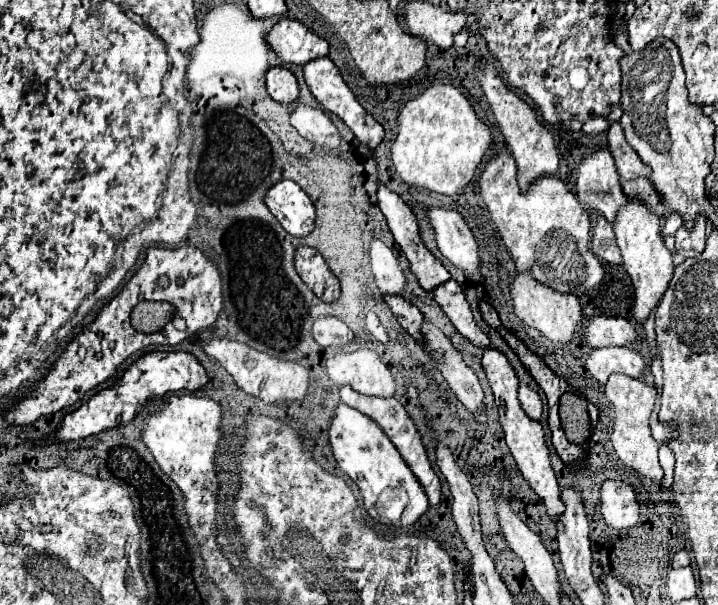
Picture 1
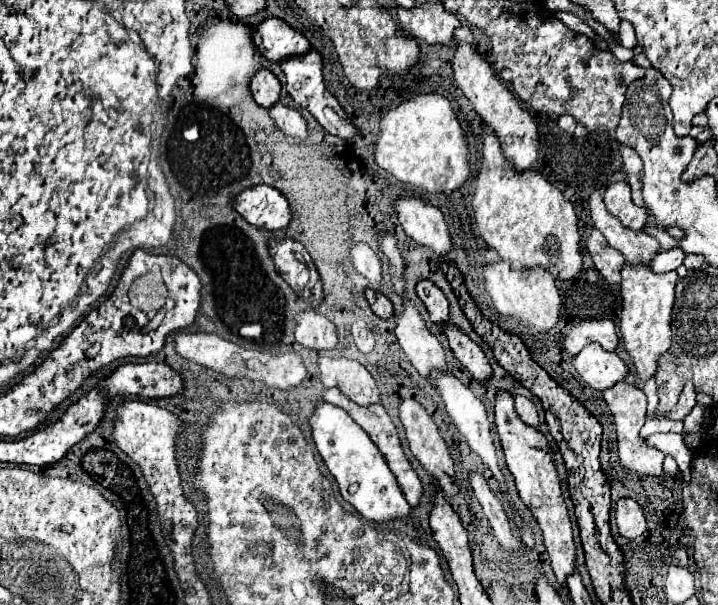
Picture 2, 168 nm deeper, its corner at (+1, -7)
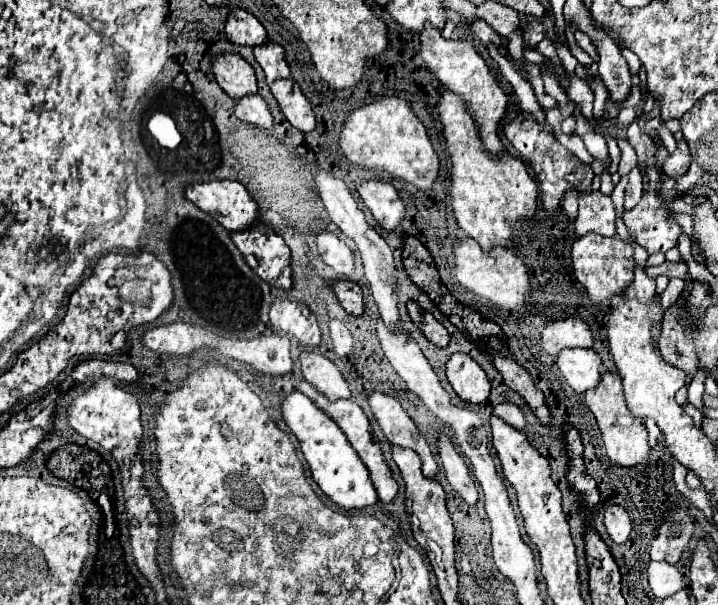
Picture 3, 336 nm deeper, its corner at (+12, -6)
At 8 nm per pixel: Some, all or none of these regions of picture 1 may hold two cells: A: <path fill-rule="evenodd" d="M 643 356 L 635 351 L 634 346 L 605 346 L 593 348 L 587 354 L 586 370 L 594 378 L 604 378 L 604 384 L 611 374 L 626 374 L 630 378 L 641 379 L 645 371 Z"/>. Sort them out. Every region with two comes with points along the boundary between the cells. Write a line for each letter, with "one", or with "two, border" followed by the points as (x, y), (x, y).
A: one

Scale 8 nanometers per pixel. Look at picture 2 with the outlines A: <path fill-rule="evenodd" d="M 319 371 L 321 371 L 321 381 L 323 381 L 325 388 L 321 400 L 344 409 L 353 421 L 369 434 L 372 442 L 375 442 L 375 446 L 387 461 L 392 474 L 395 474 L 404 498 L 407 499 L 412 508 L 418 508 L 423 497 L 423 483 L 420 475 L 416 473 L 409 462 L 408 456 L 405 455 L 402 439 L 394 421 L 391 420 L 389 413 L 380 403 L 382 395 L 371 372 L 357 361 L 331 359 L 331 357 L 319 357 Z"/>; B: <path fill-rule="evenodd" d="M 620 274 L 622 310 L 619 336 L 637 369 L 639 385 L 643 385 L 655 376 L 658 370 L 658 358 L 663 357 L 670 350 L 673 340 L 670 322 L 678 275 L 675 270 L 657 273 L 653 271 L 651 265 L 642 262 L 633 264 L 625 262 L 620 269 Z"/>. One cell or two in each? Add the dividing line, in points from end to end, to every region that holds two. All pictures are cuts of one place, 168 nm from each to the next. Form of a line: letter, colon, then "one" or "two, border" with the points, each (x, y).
A: two, border (325, 389), (327, 387), (338, 388), (349, 398), (362, 405), (379, 402)
B: one

